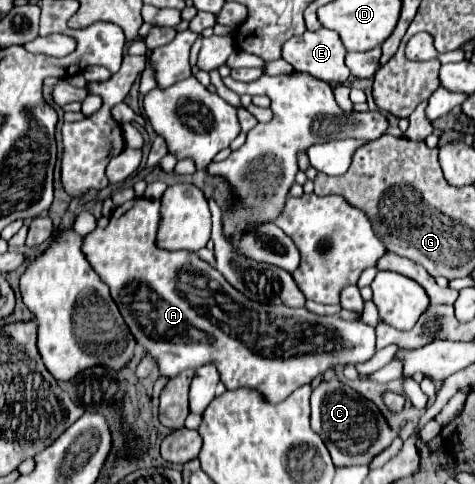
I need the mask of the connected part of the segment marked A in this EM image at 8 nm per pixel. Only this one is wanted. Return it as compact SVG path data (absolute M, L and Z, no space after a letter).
M134 198L130 202L124 202L122 206L118 206L112 216L110 216L110 222L106 228L96 228L92 230L90 234L86 234L82 238L82 254L86 256L86 260L90 262L90 266L96 270L96 274L100 276L100 280L104 284L108 284L110 288L110 296L112 300L116 302L124 322L128 324L130 332L134 334L136 342L144 348L146 354L152 354L152 358L156 358L158 366L160 366L160 374L164 376L170 376L174 378L176 374L180 374L182 370L186 368L200 368L204 362L216 362L216 368L220 370L220 380L224 382L224 386L228 390L234 390L234 388L254 388L254 390L260 390L264 394L264 398L272 404L276 402L282 402L284 398L288 398L288 394L292 394L296 388L312 382L318 374L326 372L330 366L344 366L344 364L358 364L358 362L366 362L374 356L376 348L376 336L374 336L374 328L364 324L362 320L354 320L354 322L348 322L348 320L342 320L340 316L316 316L312 312L308 312L306 308L284 308L284 306L264 306L264 304L258 304L258 302L252 302L248 300L244 294L240 294L236 288L232 288L224 276L214 268L210 266L208 262L204 262L196 252L188 252L188 250L164 250L164 248L158 248L156 246L156 234L158 234L158 226L160 226L160 200L148 200L148 198Z

